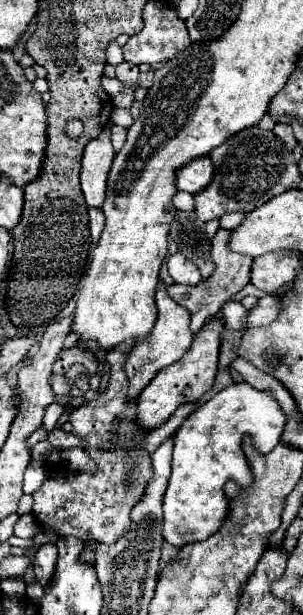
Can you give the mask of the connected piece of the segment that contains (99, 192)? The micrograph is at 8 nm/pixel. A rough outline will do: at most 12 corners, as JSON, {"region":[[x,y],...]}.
{"region":[[110,127],[82,153],[80,185],[88,207],[102,207],[114,159]]}

